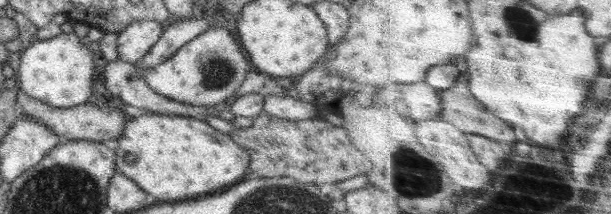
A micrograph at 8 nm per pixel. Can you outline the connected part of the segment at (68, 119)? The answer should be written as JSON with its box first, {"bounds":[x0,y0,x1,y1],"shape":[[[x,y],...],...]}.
{"bounds":[16,91,132,147],"shape":[[[22,91],[16,93],[16,104],[18,114],[28,114],[31,118],[36,118],[64,140],[93,140],[103,142],[109,147],[115,147],[116,140],[122,135],[125,123],[132,118],[119,109],[107,106],[95,107],[88,102],[71,108],[55,108],[27,96]]]}

